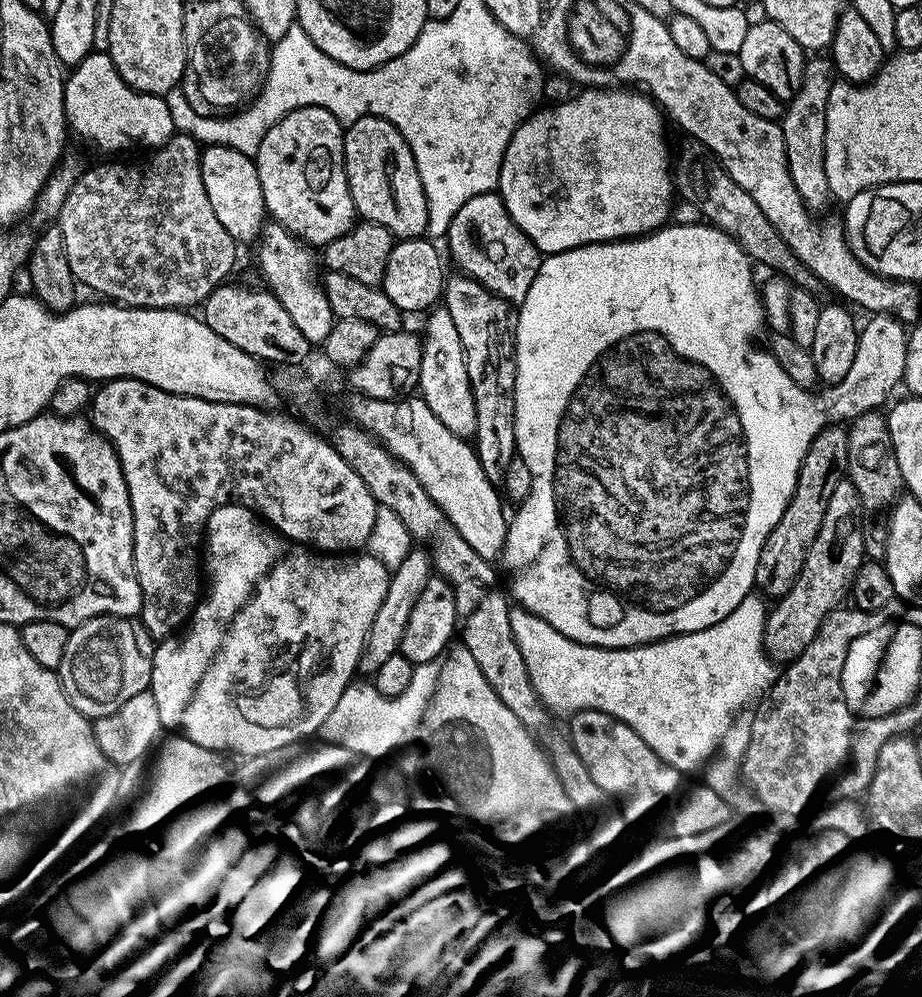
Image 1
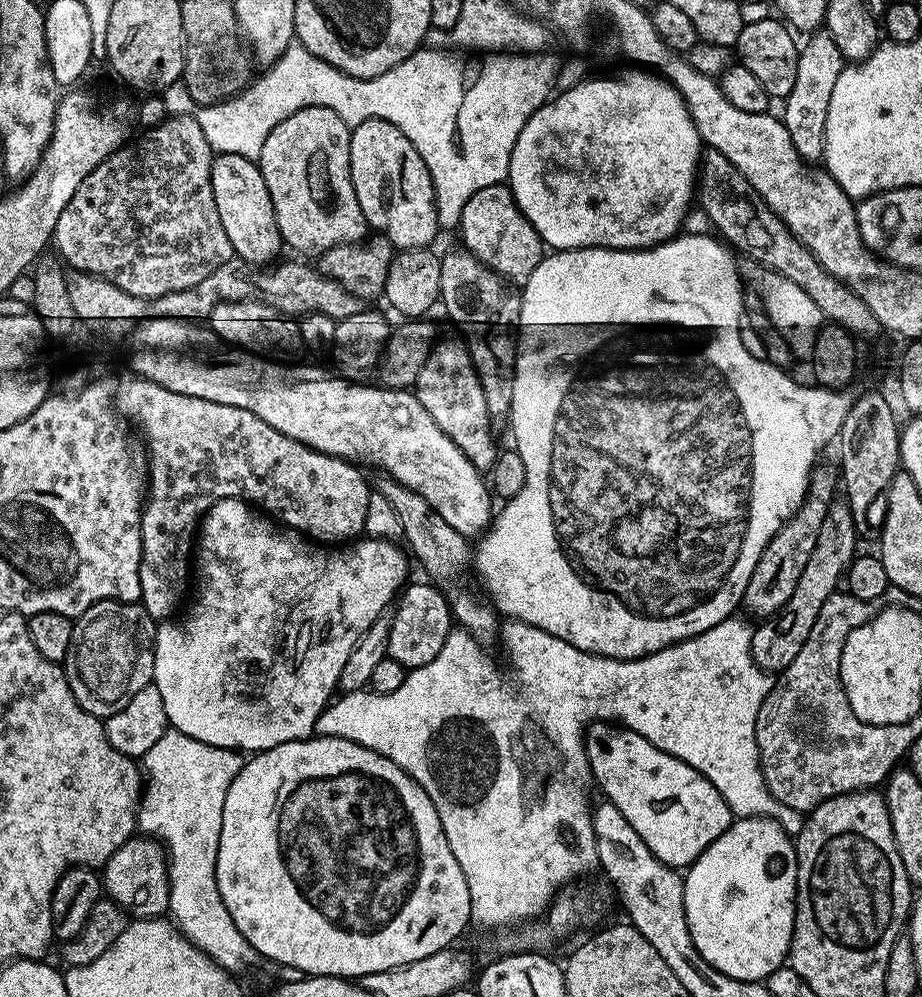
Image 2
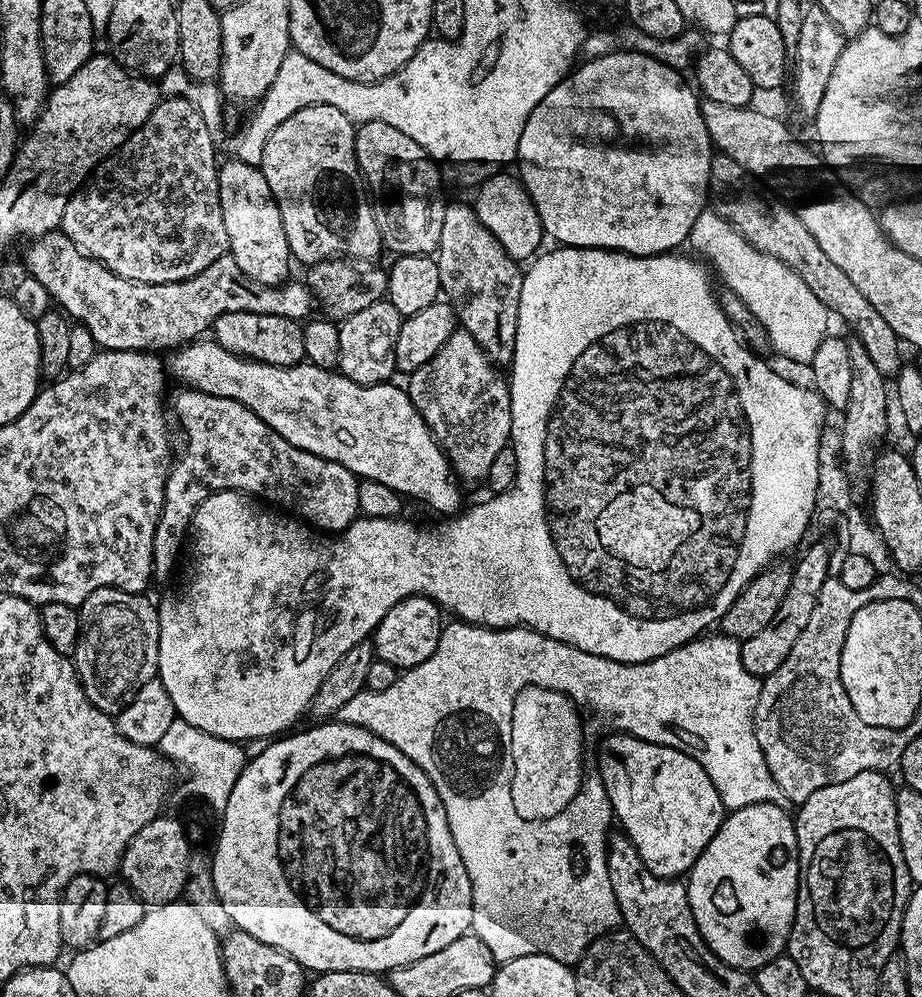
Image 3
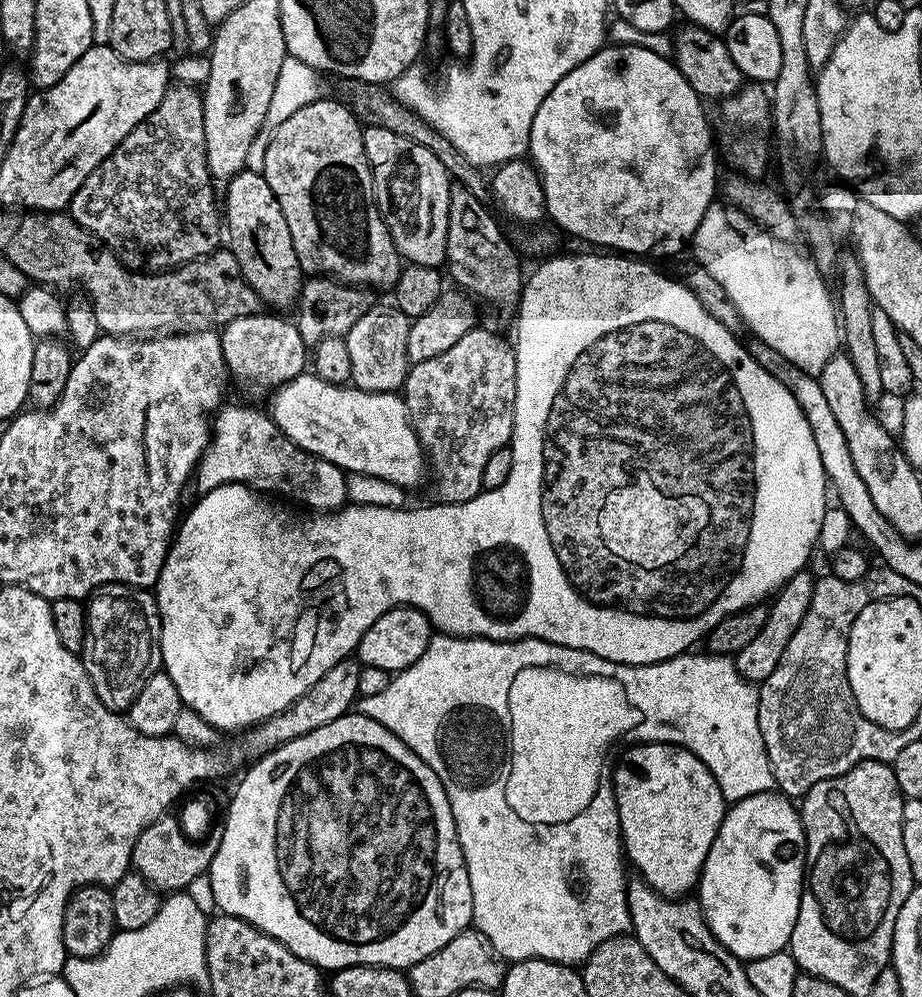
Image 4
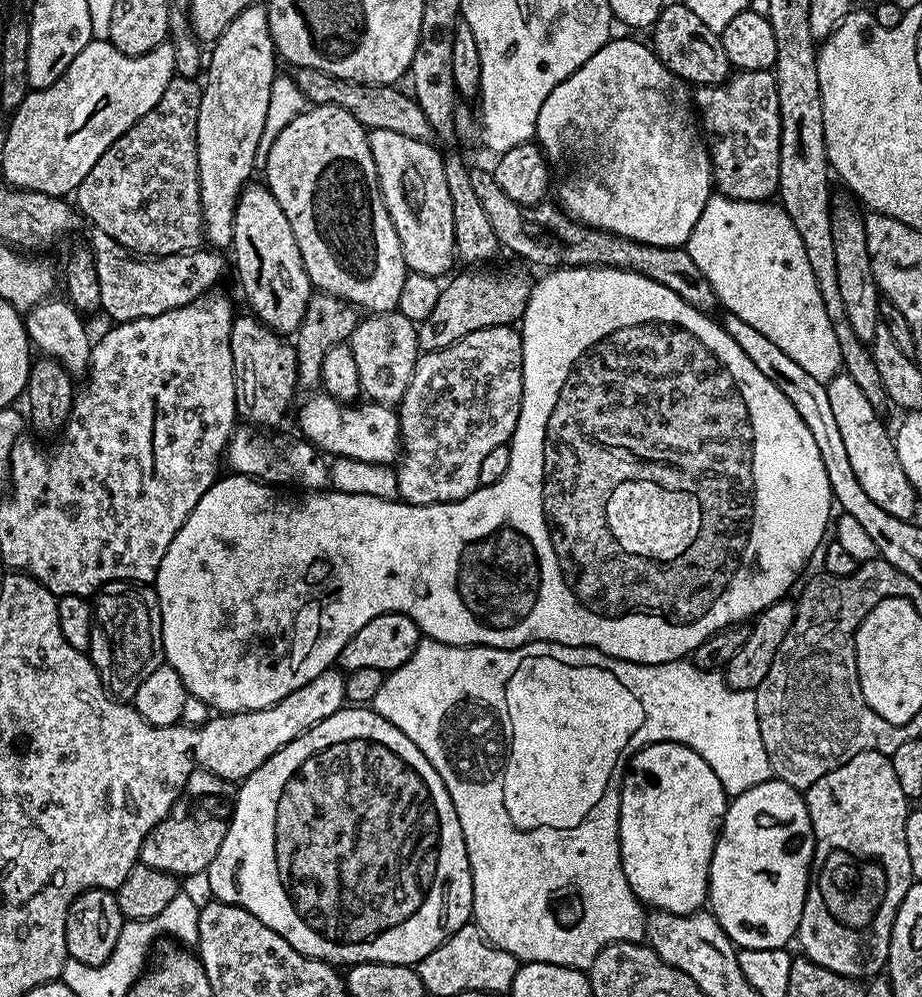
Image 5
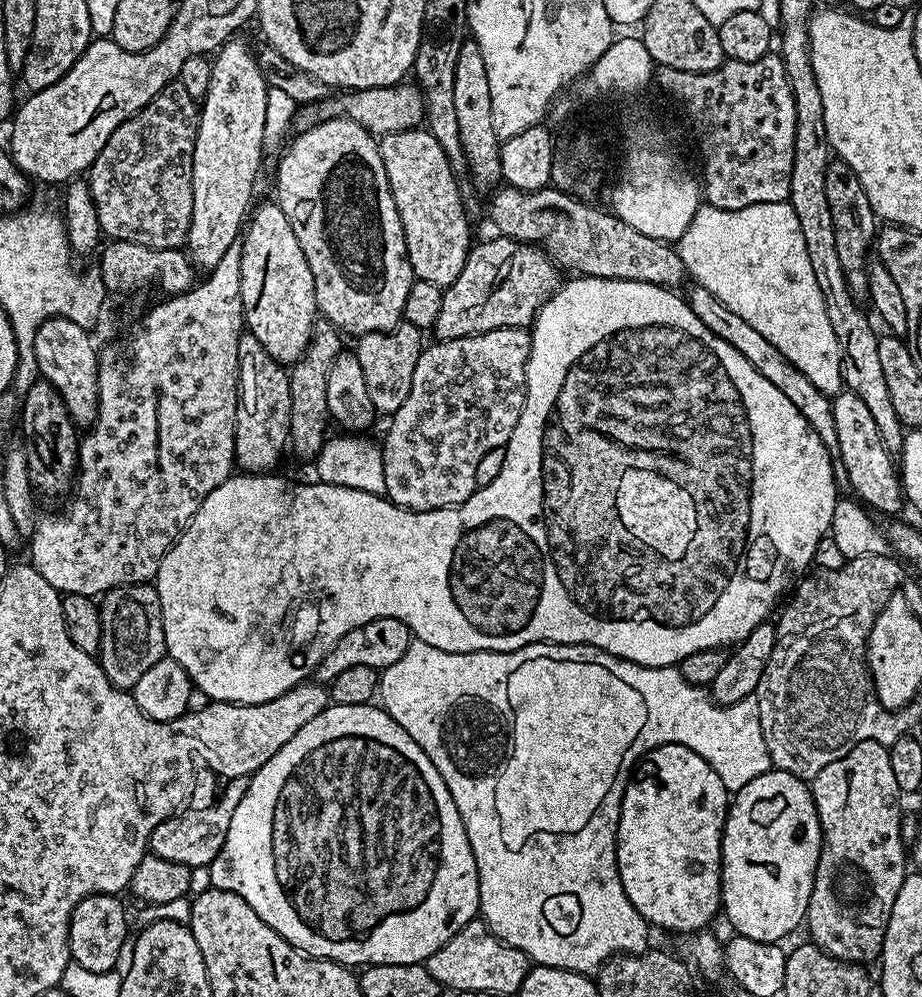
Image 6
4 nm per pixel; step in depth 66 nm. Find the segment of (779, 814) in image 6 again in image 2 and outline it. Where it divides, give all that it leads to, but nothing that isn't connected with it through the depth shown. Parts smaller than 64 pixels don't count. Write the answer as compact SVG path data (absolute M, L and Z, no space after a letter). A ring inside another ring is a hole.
M766 816L733 819L729 828L687 869L684 876L684 909L694 946L700 957L710 966L714 966L714 970L735 980L767 981L769 974L778 970L788 960L788 948L792 944L792 927L796 921L796 846L793 837L788 836L786 830L778 826L778 822L769 820Z

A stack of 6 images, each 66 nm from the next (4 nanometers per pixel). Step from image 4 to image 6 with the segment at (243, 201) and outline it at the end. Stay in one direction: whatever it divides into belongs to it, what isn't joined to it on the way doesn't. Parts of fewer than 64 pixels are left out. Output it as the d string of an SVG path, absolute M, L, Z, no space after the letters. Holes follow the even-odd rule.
M258 204L239 241L244 322L251 336L258 338L279 364L291 366L306 350L312 326L318 319L314 274L306 266L306 254L302 254L302 246L298 246L298 238L294 238L294 230L280 205Z

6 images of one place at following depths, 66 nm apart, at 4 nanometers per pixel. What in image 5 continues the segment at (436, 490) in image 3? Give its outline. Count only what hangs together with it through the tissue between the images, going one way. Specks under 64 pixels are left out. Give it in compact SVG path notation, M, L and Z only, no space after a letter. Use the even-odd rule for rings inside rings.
M312 394L309 396L312 397L300 408L299 435L309 444L315 444L321 453L332 458L345 456L346 458L358 458L362 462L387 465L391 465L399 457L402 451L400 446L400 418L395 407L371 402L341 404L340 401L327 394Z

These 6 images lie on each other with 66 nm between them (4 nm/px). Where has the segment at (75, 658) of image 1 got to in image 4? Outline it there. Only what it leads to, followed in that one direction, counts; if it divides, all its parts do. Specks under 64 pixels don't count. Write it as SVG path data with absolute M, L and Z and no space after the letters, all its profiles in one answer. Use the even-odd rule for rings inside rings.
M103 584L87 601L86 611L88 633L84 643L84 669L94 686L94 694L98 694L112 712L127 713L142 686L162 668L160 611L155 595L131 584Z

